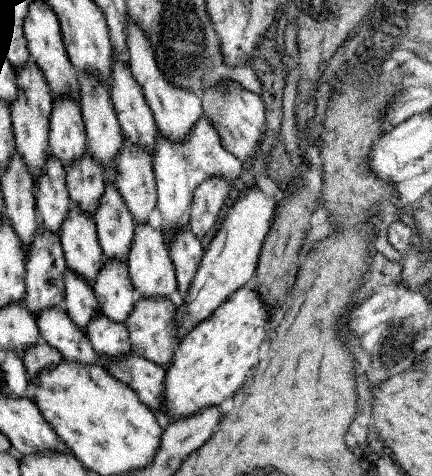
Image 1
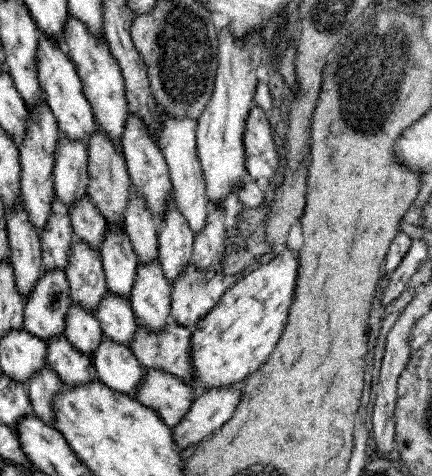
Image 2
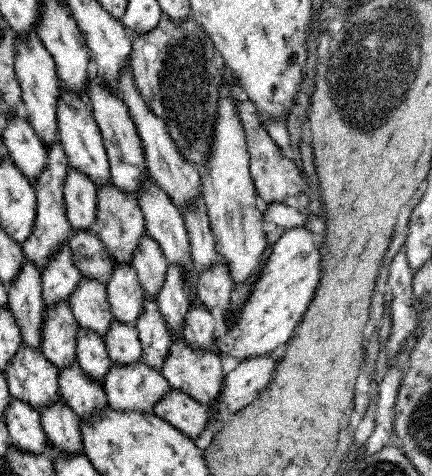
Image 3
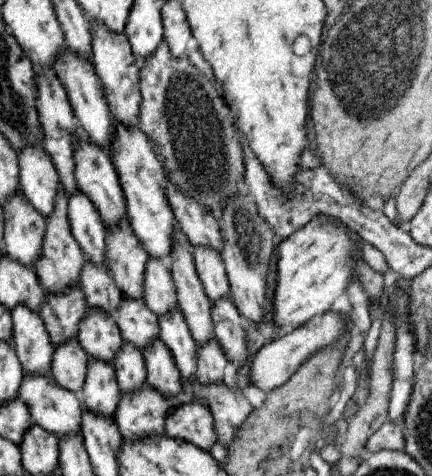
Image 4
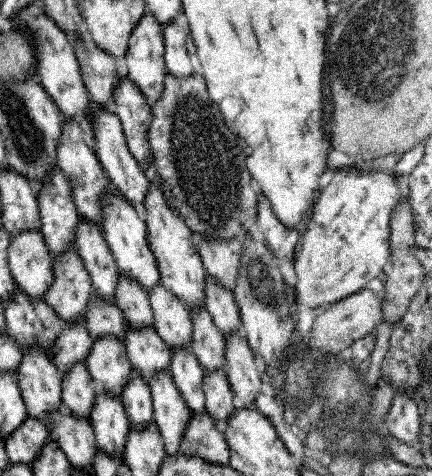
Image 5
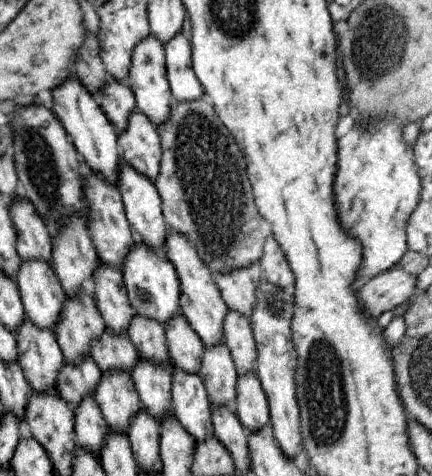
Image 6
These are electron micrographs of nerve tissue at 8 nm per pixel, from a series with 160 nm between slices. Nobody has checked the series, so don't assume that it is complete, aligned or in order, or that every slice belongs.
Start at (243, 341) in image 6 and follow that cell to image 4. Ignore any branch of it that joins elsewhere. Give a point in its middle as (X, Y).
(208, 263)

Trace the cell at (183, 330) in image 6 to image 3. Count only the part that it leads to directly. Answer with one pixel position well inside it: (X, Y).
(148, 260)

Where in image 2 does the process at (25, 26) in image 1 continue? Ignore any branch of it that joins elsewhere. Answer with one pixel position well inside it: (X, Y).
(60, 86)

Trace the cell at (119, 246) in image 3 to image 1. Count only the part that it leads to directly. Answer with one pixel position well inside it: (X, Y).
(104, 137)

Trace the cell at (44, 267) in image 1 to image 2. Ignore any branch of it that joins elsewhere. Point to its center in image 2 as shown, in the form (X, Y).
(44, 313)

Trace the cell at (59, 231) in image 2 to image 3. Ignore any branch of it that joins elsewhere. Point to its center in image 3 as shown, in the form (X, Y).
(59, 277)

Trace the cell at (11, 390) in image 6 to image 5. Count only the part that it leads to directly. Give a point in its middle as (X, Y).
(5, 355)

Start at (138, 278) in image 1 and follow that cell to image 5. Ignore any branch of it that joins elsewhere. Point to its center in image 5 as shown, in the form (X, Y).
(170, 414)

